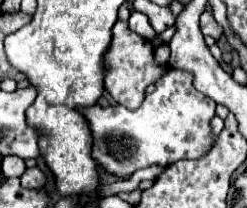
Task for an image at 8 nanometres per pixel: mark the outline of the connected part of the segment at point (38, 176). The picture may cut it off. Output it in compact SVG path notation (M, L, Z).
M28 168L26 174L24 174L20 180L22 180L22 186L38 190L38 188L44 188L44 184L46 184L46 174L44 174L40 168Z

